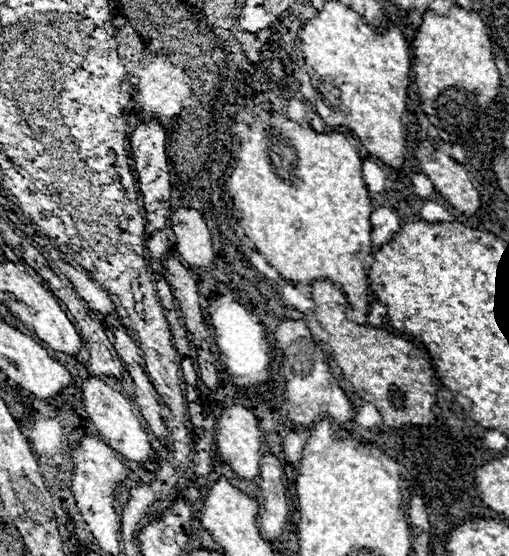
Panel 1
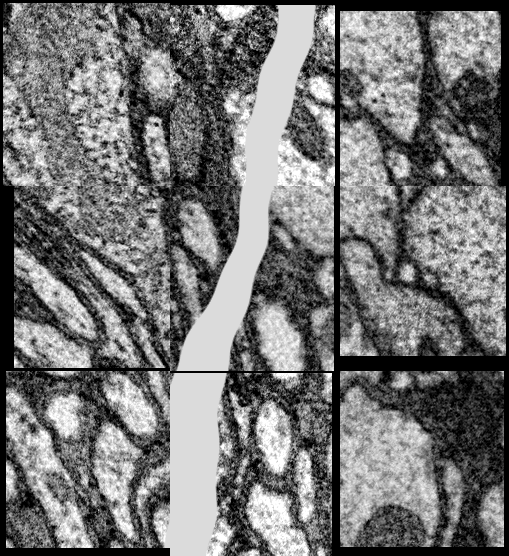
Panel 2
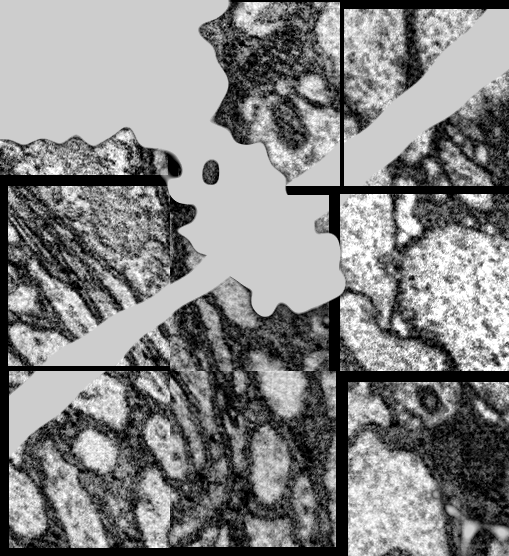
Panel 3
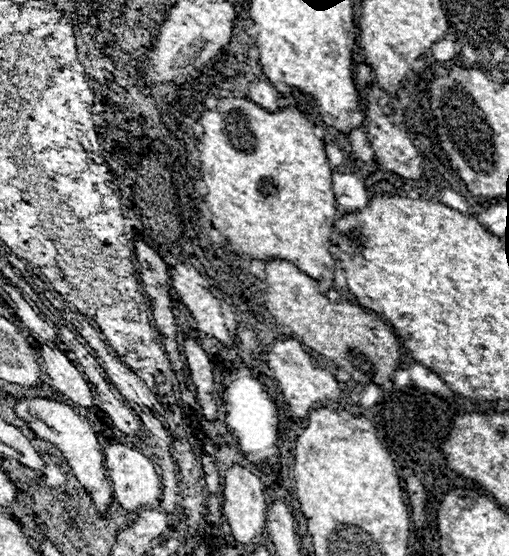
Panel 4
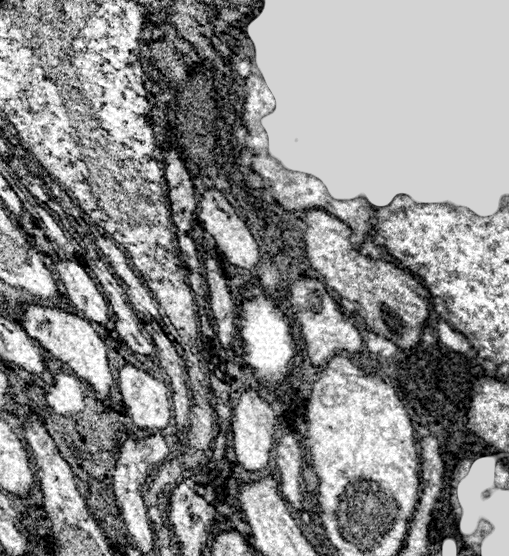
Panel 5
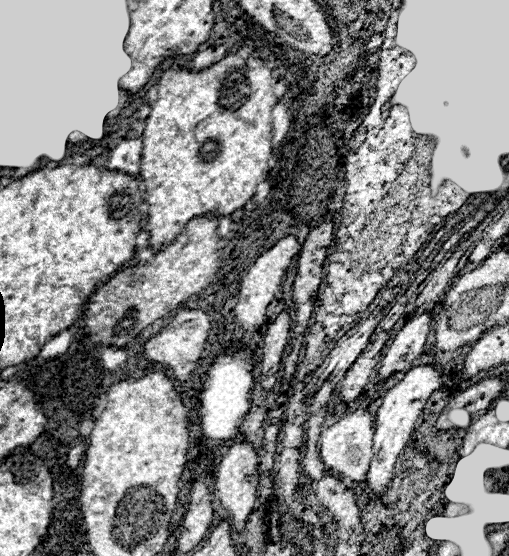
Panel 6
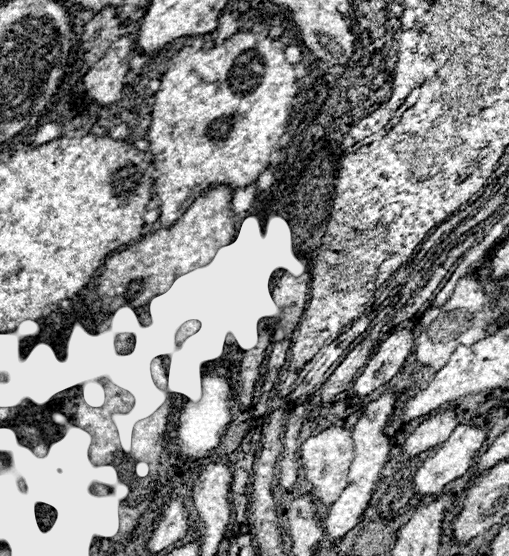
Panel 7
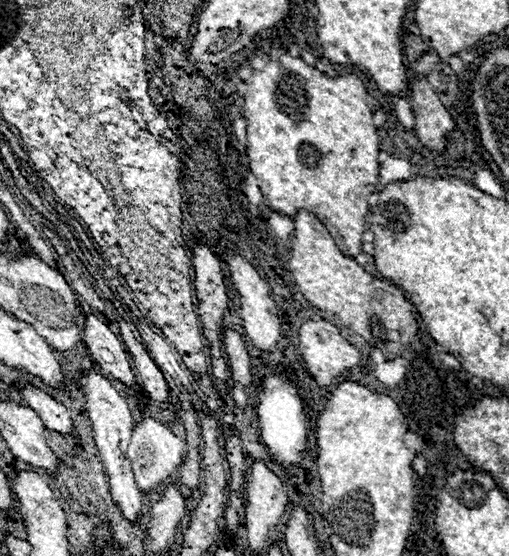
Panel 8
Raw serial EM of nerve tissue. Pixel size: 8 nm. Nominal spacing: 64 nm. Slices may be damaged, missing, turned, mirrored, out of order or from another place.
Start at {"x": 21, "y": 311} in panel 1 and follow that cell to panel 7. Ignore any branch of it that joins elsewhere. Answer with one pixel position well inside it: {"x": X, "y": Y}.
{"x": 390, "y": 355}

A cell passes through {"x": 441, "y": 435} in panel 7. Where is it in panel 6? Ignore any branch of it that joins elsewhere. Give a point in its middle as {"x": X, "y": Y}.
{"x": 475, "y": 398}

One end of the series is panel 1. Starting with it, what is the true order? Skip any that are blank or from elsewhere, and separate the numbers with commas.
1, 2, 3, 5, 4, 6, 8, 7

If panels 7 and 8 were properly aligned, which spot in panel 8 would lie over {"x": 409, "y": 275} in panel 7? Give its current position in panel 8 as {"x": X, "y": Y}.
{"x": 99, "y": 269}

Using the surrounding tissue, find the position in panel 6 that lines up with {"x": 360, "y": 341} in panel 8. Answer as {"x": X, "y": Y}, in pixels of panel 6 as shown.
{"x": 150, "y": 326}

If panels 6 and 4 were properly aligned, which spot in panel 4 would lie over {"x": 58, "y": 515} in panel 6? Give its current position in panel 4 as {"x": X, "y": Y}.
{"x": 428, "y": 542}

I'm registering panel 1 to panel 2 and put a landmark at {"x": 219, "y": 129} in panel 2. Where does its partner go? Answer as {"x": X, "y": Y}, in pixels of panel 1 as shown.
{"x": 222, "y": 144}

